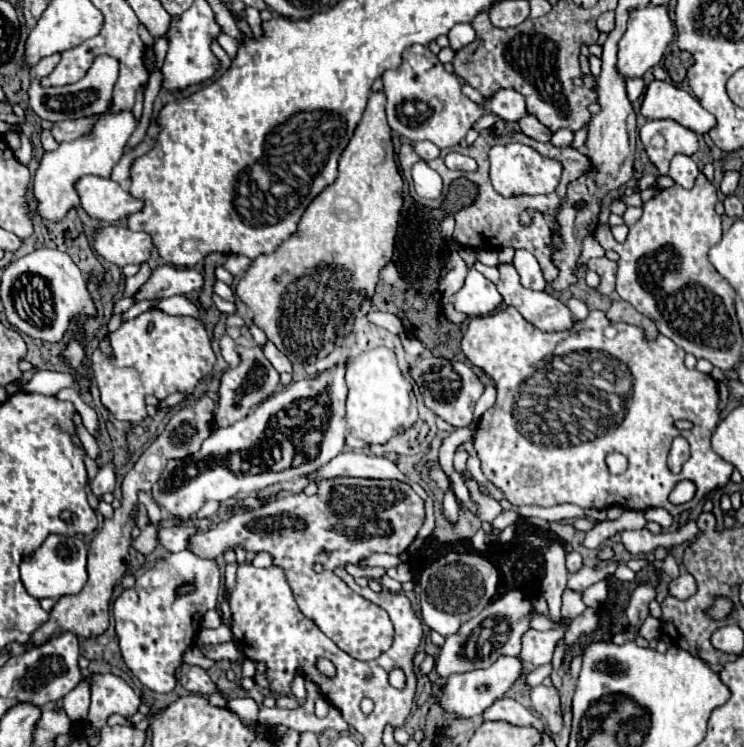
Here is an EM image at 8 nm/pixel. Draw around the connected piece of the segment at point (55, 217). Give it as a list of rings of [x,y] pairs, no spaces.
[[[128,111],[118,113],[118,115],[104,113],[100,117],[98,125],[94,125],[92,137],[86,135],[86,137],[80,137],[78,141],[72,141],[72,143],[60,143],[60,147],[56,151],[44,153],[40,167],[34,173],[34,181],[32,181],[32,193],[36,199],[36,213],[50,223],[62,221],[70,209],[80,205],[78,195],[74,193],[74,181],[78,181],[82,175],[110,177],[110,171],[120,161],[124,147],[126,147],[134,129],[136,129],[136,119],[132,113],[128,113]]]

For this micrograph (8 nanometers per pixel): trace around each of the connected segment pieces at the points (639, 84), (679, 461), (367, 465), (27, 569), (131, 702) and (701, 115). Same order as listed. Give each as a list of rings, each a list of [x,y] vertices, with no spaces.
[[[630,79],[630,81],[626,83],[626,91],[628,91],[628,99],[630,99],[630,101],[636,101],[636,99],[640,97],[642,89],[644,89],[644,81],[642,81],[642,79]]]
[[[676,437],[672,447],[670,447],[670,453],[668,453],[668,467],[682,469],[682,465],[688,461],[688,457],[690,457],[688,441],[684,437]]]
[[[342,451],[330,463],[322,465],[318,471],[310,473],[308,477],[318,483],[320,479],[330,479],[330,477],[340,477],[340,475],[404,481],[404,475],[398,471],[394,461],[390,461],[386,457],[356,453],[356,451]]]
[[[48,535],[46,541],[38,551],[28,555],[20,565],[20,575],[26,591],[34,599],[50,597],[60,599],[64,595],[78,595],[88,579],[86,573],[86,545],[82,539],[62,537],[62,535]]]
[[[90,675],[92,703],[86,717],[86,729],[102,729],[112,713],[122,717],[134,715],[140,707],[140,697],[132,687],[116,675]]]
[[[658,79],[646,87],[642,115],[646,119],[674,119],[694,133],[708,133],[714,127],[714,115],[710,115],[698,99],[674,83]]]

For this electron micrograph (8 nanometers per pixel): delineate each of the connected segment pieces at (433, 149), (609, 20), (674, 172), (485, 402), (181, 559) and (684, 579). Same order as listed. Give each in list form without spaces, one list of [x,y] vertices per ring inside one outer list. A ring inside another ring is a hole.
[[[418,141],[418,143],[414,143],[414,151],[424,161],[432,161],[432,159],[436,159],[440,155],[440,149],[434,143],[430,143],[430,141]]]
[[[606,11],[598,17],[598,29],[604,31],[604,33],[610,33],[614,29],[614,11]]]
[[[684,155],[684,157],[674,157],[670,161],[670,177],[682,185],[684,189],[690,189],[696,181],[696,175],[698,175],[698,167],[694,163],[692,157]]]
[[[486,386],[484,393],[480,397],[480,399],[477,401],[475,408],[474,408],[474,414],[476,417],[473,419],[473,421],[470,423],[469,427],[474,427],[477,425],[478,421],[480,420],[480,417],[489,409],[491,408],[496,400],[496,389],[494,386]]]
[[[180,551],[166,559],[160,559],[152,569],[136,579],[136,585],[124,589],[114,601],[116,635],[120,641],[120,651],[124,655],[130,671],[140,679],[140,683],[156,693],[168,693],[176,685],[174,671],[182,663],[182,653],[194,643],[200,629],[198,611],[210,611],[216,607],[222,575],[216,561],[200,559],[194,553]],[[182,583],[196,583],[196,591],[178,597],[176,587]]]
[[[688,572],[681,573],[668,585],[669,594],[678,597],[678,599],[688,599],[690,595],[696,593],[696,589],[698,589],[698,585]]]

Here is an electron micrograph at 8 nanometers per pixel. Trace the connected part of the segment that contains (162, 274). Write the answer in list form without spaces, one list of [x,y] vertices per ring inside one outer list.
[[[162,265],[156,267],[152,277],[142,285],[136,293],[136,301],[154,299],[154,297],[172,297],[172,295],[188,295],[192,291],[202,289],[204,277],[188,267]]]

